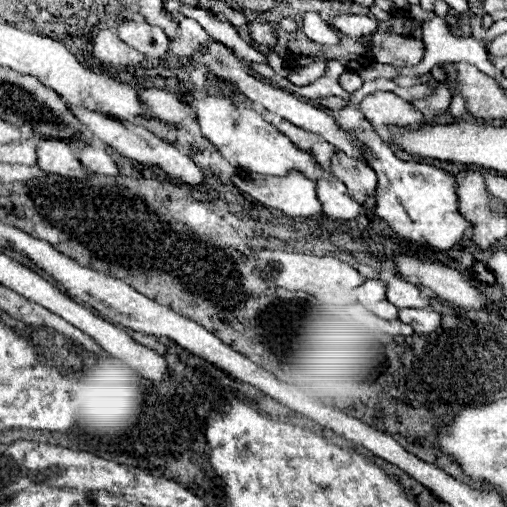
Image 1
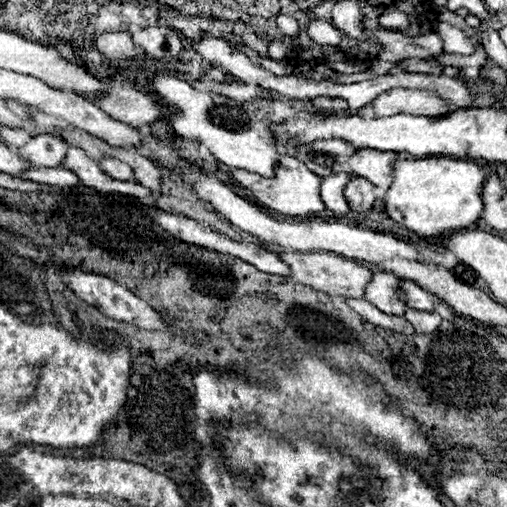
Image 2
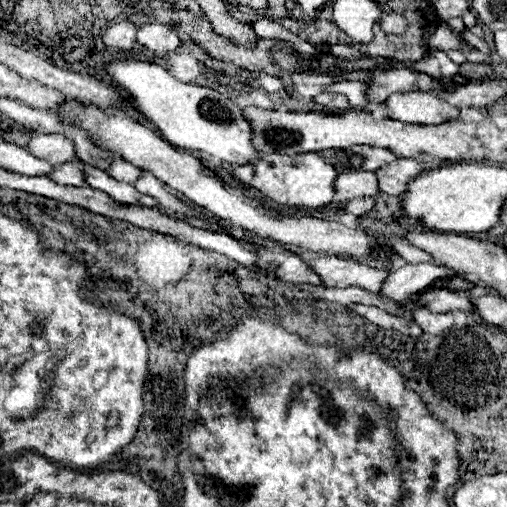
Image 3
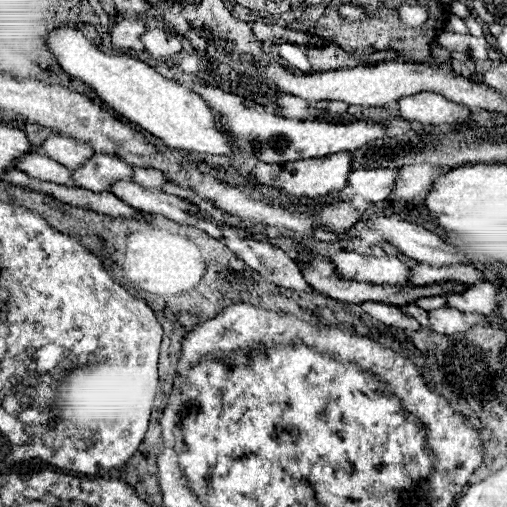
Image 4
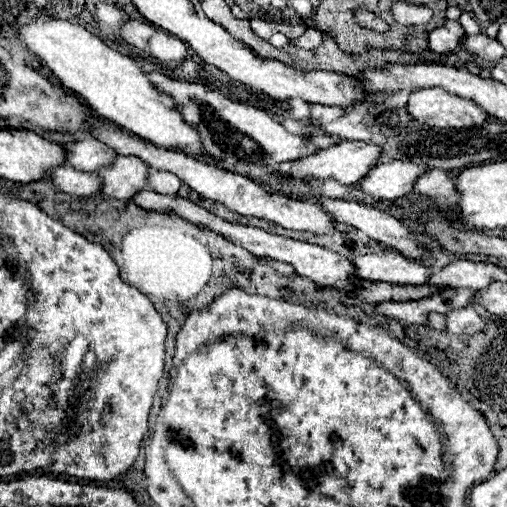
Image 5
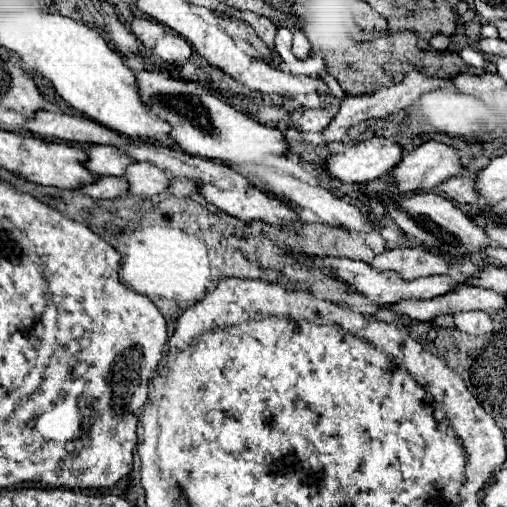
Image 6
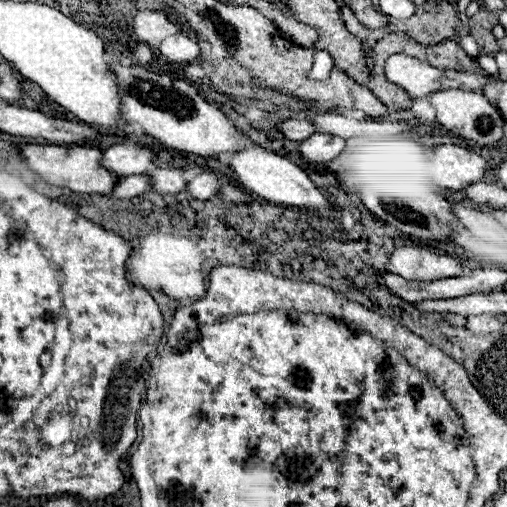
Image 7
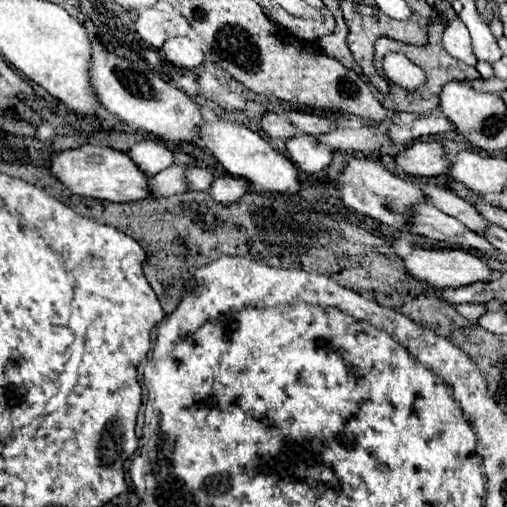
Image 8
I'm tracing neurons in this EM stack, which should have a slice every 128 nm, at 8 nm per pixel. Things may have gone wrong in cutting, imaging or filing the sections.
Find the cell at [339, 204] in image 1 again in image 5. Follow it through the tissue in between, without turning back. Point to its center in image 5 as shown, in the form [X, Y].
[394, 180]

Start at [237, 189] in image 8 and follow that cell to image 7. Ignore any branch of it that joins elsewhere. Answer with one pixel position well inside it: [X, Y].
[206, 187]

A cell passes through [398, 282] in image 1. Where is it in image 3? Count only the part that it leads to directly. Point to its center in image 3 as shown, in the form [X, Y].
[437, 301]

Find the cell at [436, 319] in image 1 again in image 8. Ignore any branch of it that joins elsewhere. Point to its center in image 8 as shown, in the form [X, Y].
[503, 323]

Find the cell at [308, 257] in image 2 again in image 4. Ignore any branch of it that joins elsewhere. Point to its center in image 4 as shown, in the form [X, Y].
[377, 270]

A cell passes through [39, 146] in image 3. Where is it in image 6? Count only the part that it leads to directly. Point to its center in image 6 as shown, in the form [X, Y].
[104, 162]

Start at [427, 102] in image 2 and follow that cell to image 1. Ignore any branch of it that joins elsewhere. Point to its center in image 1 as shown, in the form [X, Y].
[383, 109]

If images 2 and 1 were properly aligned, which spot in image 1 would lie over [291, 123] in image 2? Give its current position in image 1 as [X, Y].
[293, 119]

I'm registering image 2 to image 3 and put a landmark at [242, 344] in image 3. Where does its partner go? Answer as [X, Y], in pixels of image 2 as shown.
[239, 341]

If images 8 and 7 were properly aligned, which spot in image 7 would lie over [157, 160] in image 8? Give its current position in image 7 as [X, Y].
[150, 159]

